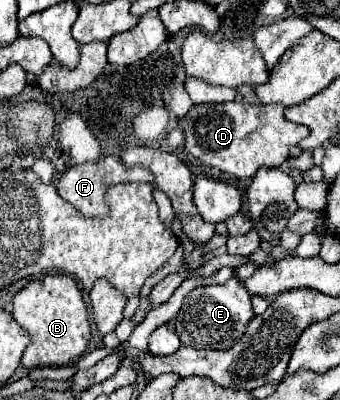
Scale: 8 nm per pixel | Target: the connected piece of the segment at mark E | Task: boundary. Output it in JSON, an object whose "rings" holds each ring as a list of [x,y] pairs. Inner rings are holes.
{"rings":[[[232,277],[224,285],[196,287],[184,297],[176,315],[176,335],[180,337],[182,345],[194,349],[230,349],[242,339],[252,317],[254,311],[250,295],[244,291],[244,287],[240,287],[238,279]]]}

